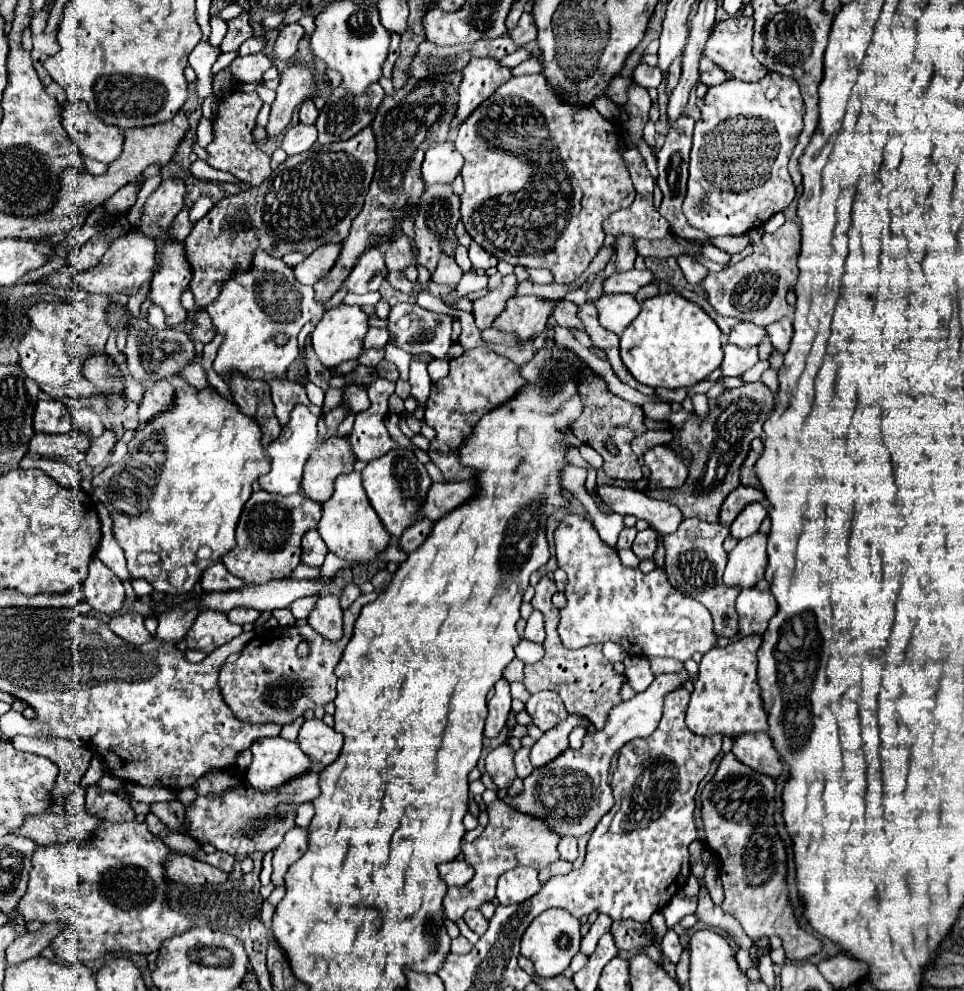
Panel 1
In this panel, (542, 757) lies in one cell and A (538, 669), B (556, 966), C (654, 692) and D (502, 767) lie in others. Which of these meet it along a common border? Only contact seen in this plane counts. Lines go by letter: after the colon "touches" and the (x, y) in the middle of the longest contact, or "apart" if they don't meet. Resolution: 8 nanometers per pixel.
A: touches (581, 715)
B: apart
C: touches (552, 759)
D: apart

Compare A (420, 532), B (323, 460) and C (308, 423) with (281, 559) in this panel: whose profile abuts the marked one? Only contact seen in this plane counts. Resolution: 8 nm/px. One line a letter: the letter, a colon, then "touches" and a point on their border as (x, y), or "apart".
A: apart
B: touches (310, 498)
C: touches (280, 494)

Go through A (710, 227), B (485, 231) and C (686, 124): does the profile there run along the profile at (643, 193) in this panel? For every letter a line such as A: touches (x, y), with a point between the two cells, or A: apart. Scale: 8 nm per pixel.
A: apart
B: touches (632, 185)
C: touches (667, 221)

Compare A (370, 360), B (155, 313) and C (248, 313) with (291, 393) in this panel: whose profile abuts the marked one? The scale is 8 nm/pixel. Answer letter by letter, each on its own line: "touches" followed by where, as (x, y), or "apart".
A: apart
B: apart
C: touches (275, 377)

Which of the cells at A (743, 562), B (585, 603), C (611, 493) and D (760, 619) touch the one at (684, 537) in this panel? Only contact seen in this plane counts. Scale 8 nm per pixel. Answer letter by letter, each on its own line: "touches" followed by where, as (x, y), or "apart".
A: touches (723, 573)
B: touches (694, 599)
C: touches (675, 529)
D: touches (736, 611)

